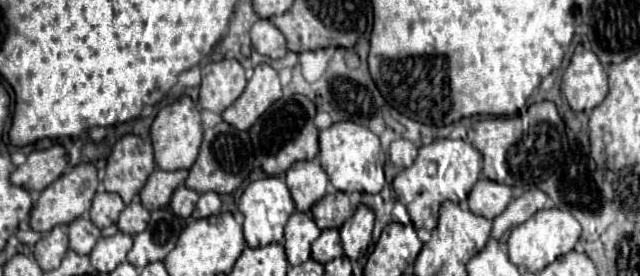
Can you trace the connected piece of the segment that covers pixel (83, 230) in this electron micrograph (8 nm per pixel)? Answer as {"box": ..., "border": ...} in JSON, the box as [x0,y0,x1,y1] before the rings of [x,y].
{"box":[68,216,100,254],"border":[[[80,216],[68,226],[68,238],[74,252],[88,254],[100,238],[100,230],[90,222],[88,216]]]}

